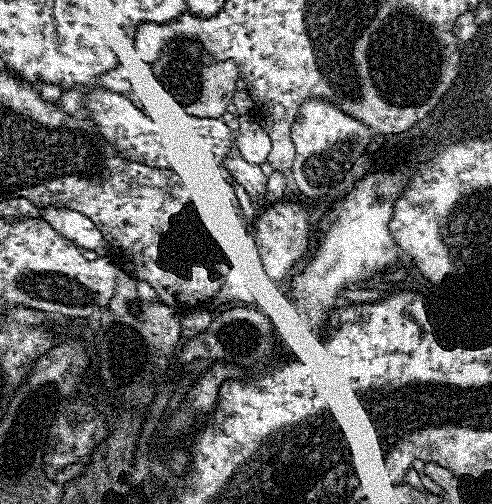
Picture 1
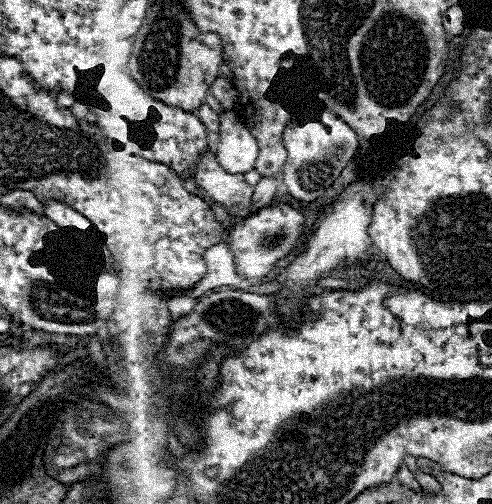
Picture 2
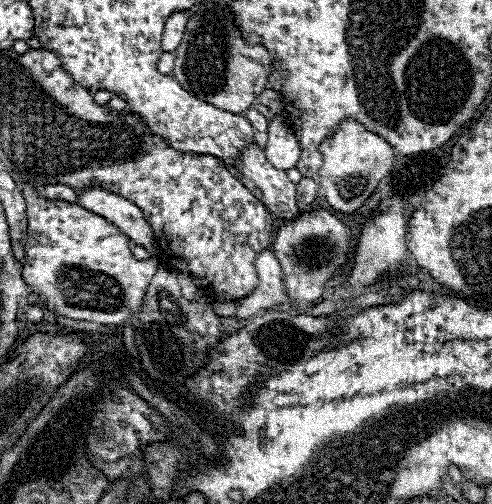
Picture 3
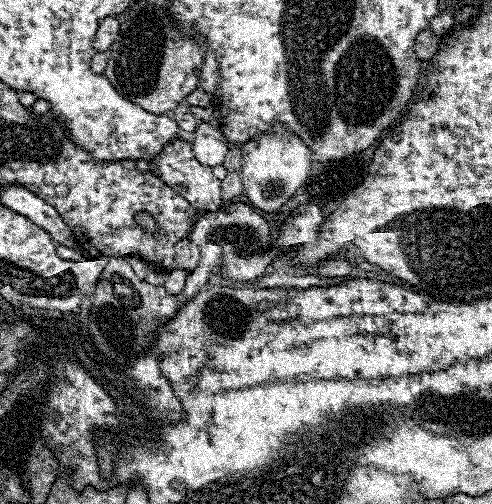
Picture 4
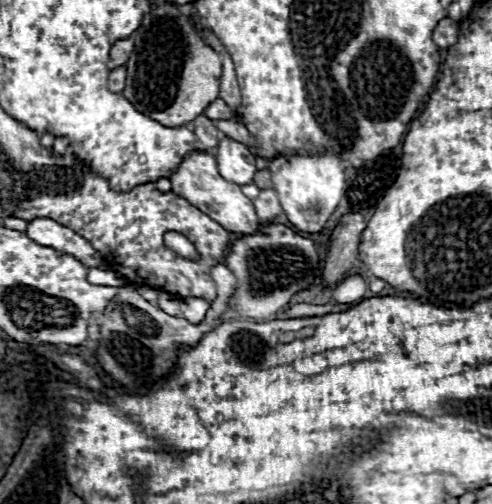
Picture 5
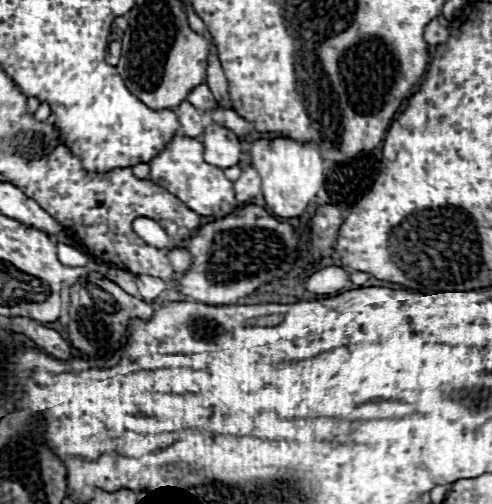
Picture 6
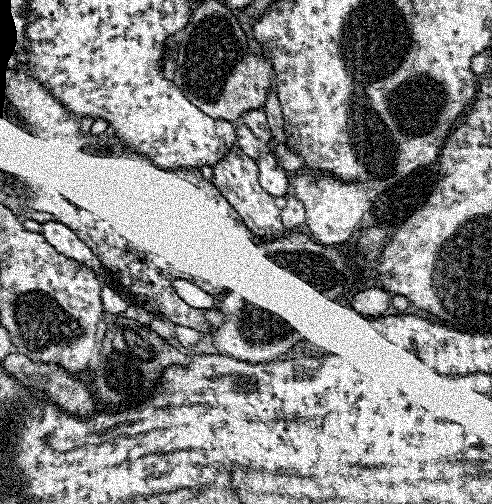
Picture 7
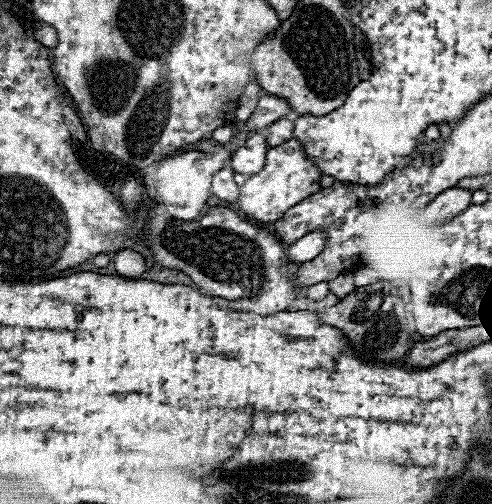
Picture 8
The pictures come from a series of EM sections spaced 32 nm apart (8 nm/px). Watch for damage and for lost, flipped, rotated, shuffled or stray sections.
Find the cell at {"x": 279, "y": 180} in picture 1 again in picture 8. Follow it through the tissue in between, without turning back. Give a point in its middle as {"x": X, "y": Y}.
{"x": 222, "y": 183}

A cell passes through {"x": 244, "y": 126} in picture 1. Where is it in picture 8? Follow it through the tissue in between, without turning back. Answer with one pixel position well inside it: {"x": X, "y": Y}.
{"x": 250, "y": 159}

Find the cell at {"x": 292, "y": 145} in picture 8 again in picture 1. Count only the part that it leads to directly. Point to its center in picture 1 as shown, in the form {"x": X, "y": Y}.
{"x": 250, "y": 176}

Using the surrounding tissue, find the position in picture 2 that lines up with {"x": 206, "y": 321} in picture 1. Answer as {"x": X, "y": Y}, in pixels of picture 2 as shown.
{"x": 192, "y": 305}

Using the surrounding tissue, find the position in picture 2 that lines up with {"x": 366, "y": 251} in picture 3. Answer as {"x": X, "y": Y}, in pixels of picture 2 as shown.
{"x": 325, "y": 236}

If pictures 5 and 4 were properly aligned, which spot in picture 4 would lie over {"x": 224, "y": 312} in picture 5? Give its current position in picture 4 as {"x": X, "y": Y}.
{"x": 204, "y": 280}

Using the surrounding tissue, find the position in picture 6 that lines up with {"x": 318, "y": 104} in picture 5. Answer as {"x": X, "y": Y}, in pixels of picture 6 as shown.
{"x": 303, "y": 86}

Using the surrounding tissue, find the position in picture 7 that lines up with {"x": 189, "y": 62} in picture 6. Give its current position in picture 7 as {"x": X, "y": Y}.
{"x": 248, "y": 86}

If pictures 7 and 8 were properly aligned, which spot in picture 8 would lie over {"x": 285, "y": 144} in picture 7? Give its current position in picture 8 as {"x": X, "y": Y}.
{"x": 236, "y": 120}

